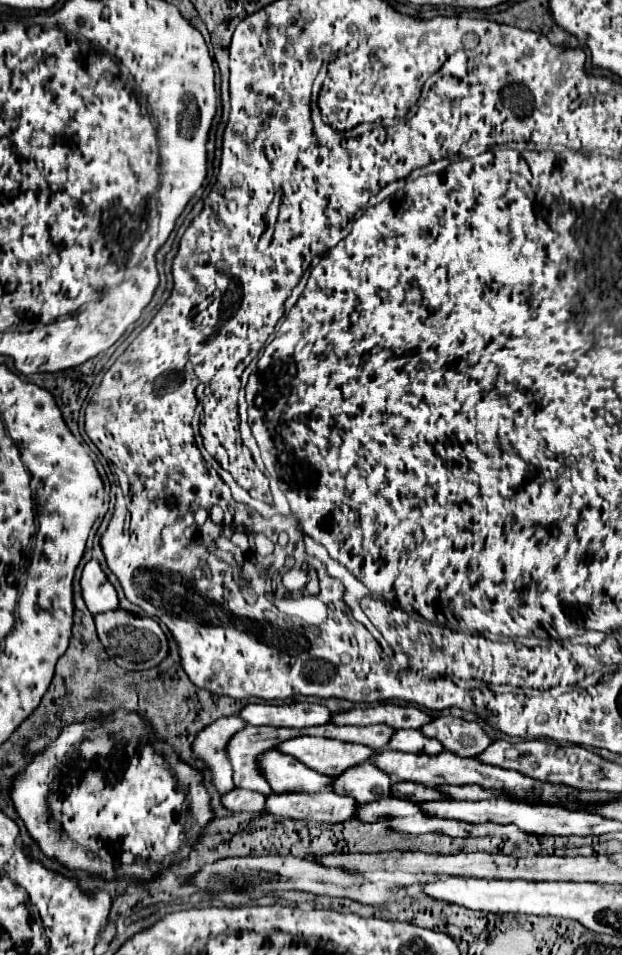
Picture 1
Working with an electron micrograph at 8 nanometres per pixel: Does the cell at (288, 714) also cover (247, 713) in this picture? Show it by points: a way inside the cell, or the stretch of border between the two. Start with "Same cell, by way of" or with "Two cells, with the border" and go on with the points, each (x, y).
Same cell, by way of (268, 713)

